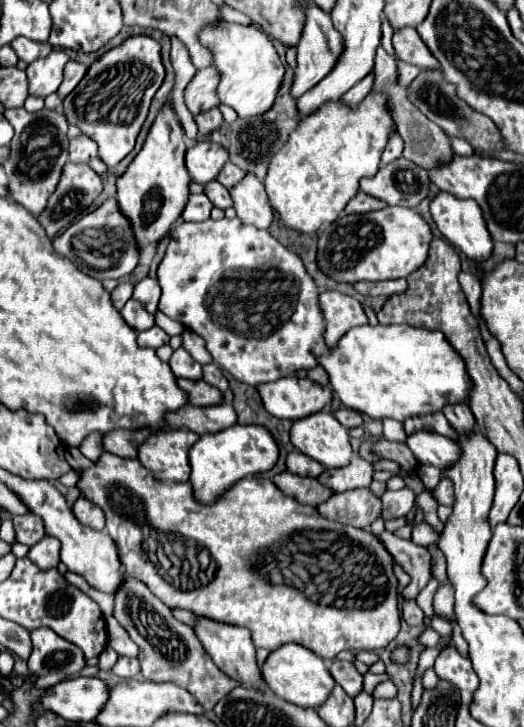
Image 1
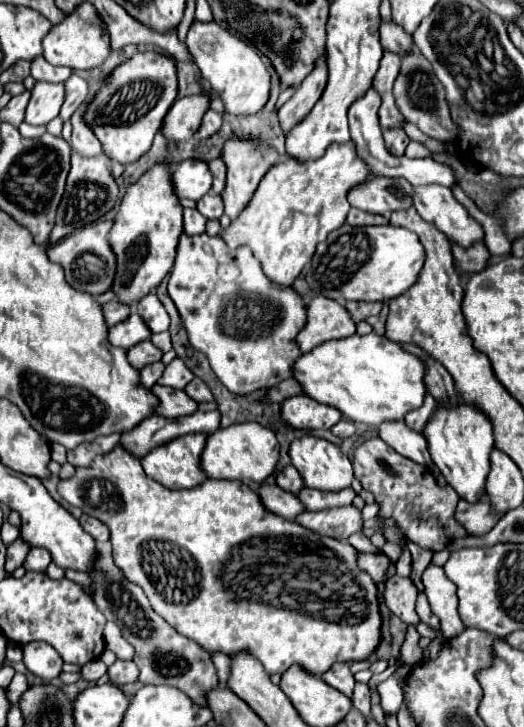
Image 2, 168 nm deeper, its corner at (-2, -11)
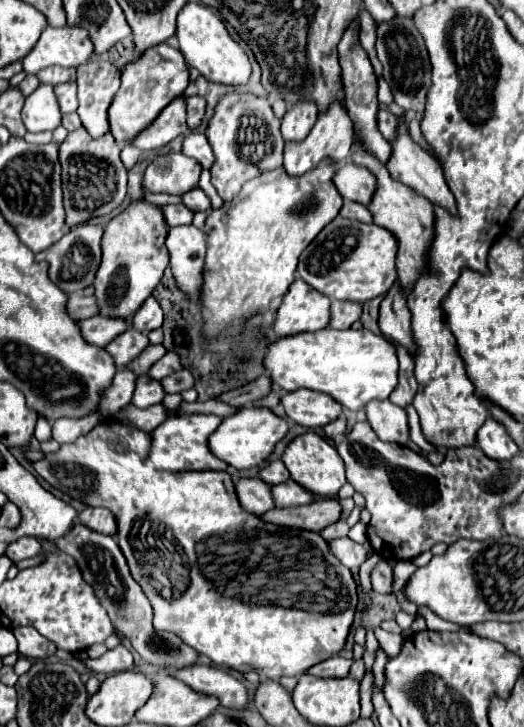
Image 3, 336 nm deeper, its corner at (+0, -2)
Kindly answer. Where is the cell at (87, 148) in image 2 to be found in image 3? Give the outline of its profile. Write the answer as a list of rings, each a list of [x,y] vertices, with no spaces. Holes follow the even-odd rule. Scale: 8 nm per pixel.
[[[90,58],[78,66],[78,116],[92,138],[100,138],[110,130],[108,108],[118,88],[120,70],[108,60]]]

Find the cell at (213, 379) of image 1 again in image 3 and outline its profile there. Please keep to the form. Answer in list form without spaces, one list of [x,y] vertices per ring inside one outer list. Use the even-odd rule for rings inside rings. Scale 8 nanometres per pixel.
[[[178,370],[176,374],[170,374],[168,378],[160,380],[160,384],[162,384],[162,388],[166,392],[172,394],[172,392],[182,392],[182,390],[192,388],[194,386],[194,378],[192,378],[192,374],[188,370]]]

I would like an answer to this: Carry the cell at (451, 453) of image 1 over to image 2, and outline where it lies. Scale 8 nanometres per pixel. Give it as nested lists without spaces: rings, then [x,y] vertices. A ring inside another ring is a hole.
[[[382,423],[378,433],[400,455],[404,455],[404,457],[408,457],[424,467],[434,467],[424,435],[410,431],[404,423]]]

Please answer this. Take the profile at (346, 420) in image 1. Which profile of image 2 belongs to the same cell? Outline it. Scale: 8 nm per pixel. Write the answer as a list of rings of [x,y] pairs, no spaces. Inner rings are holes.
[[[338,421],[334,427],[332,427],[332,433],[346,439],[346,437],[352,437],[356,433],[356,425],[350,423],[350,421]]]

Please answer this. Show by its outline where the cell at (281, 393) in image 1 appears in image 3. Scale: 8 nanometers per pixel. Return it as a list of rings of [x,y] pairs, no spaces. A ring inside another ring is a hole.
[[[296,390],[292,394],[284,394],[280,402],[286,416],[306,428],[322,428],[328,422],[334,422],[342,412],[342,406],[334,398],[314,390]]]

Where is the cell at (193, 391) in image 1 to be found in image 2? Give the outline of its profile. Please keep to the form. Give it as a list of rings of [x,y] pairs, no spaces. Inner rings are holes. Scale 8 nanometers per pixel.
[[[154,385],[152,391],[160,399],[158,415],[176,419],[176,417],[186,417],[198,409],[198,403],[194,399],[190,399],[190,395],[186,395],[186,391],[178,391],[174,387],[162,387],[162,385]]]

